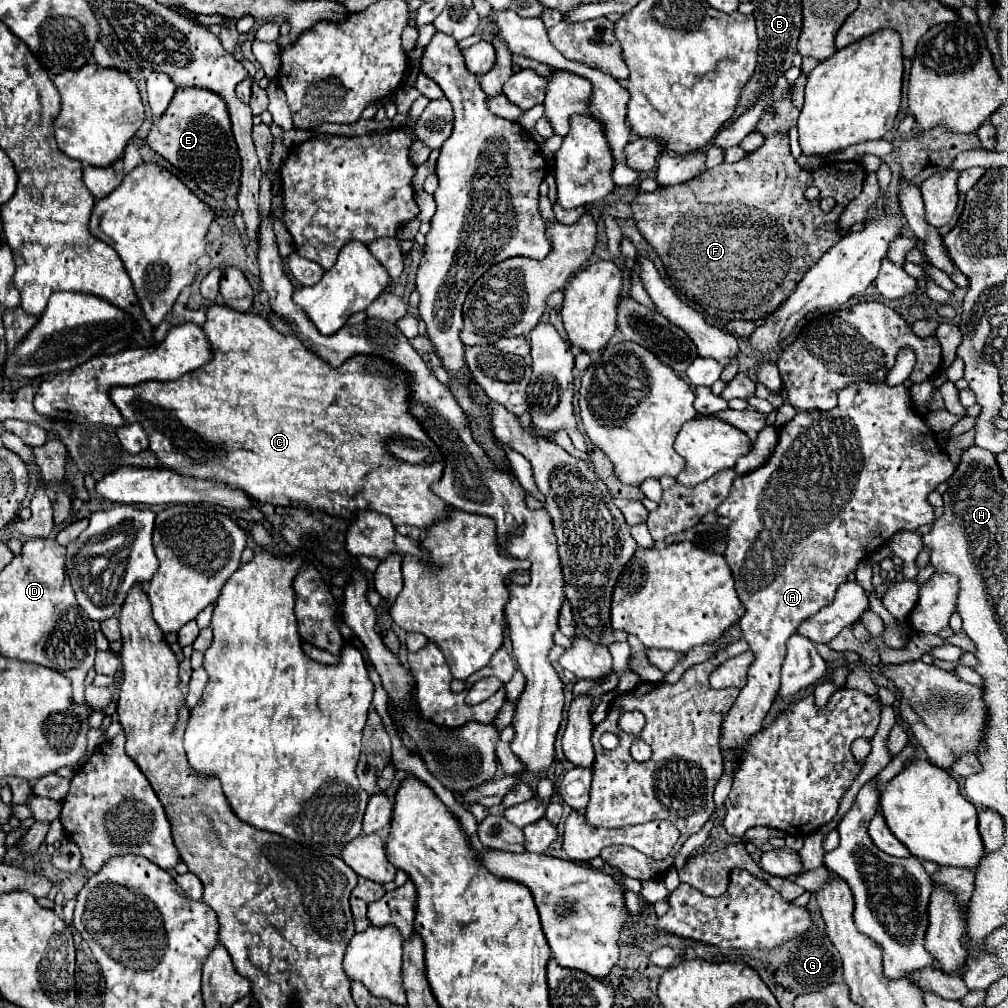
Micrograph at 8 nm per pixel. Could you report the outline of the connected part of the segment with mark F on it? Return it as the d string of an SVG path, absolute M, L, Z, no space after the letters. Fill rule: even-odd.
M790 93L782 101L768 103L766 107L774 107L776 115L770 115L766 111L760 125L756 127L756 131L762 131L766 137L766 143L760 149L748 153L738 163L722 163L718 167L712 167L702 177L696 177L688 183L658 187L652 193L640 191L632 201L636 225L644 235L644 239L660 255L672 285L682 293L686 293L688 299L694 299L694 303L706 309L710 315L716 315L726 321L764 319L766 315L774 313L774 309L778 309L784 299L792 295L802 275L832 245L836 245L842 239L840 215L844 211L844 201L848 205L852 197L860 195L860 189L866 177L866 171L858 161L824 165L816 169L816 173L810 169L802 169L794 161L788 147L788 129L796 125L796 119L798 119L798 109L794 109L790 101ZM810 185L818 187L822 197L836 199L836 207L830 213L824 213L818 207L818 199L808 201L804 197L804 189L808 189Z

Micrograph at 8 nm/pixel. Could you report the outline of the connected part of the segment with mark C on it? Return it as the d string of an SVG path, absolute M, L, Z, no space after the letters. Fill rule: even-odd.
M226 305L206 307L206 321L202 323L202 331L204 331L204 335L210 343L210 349L212 349L212 361L210 363L198 367L194 373L182 375L176 381L144 381L144 383L132 385L132 387L112 387L110 389L112 403L118 407L118 411L122 413L122 417L126 421L140 421L140 425L148 433L150 451L154 451L156 459L166 469L174 469L176 473L182 473L188 477L192 475L198 479L210 477L214 481L226 481L228 485L244 489L254 501L260 501L260 503L272 503L272 505L286 505L286 503L288 505L302 505L304 503L310 509L320 509L320 511L324 511L328 515L336 515L336 517L350 517L358 509L374 509L374 511L390 517L390 521L394 525L416 525L420 529L446 517L448 505L442 503L440 497L436 497L430 491L430 485L436 483L438 477L442 475L442 455L438 453L438 447L430 441L430 437L426 437L426 433L422 431L418 421L414 421L414 417L410 417L406 413L410 389L408 389L408 381L406 381L404 373L398 371L396 365L390 365L388 361L382 361L378 357L356 355L340 367L330 367L316 353L308 351L296 337L282 335L282 333L274 331L262 315L238 313ZM392 439L406 439L410 443L408 447L414 447L416 451L420 449L420 453L426 453L426 461L410 463L410 461L400 459L398 455L394 455L390 451Z

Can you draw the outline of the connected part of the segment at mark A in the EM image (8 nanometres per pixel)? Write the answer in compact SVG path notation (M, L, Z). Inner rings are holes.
M858 383L858 385L848 385L846 389L842 389L842 393L838 395L838 405L834 407L834 409L830 409L830 411L798 411L796 413L796 417L790 421L790 423L786 423L782 429L780 429L780 433L778 433L778 445L776 445L776 449L772 451L772 455L770 455L770 459L762 465L762 467L758 467L758 469L754 469L754 471L750 471L750 473L746 473L746 475L742 475L742 477L736 477L736 481L734 481L734 485L732 485L732 489L730 489L730 495L726 497L726 501L722 501L720 505L718 505L718 509L716 509L716 513L720 515L720 517L728 517L728 519L732 519L732 525L728 527L728 547L726 547L726 553L724 553L724 557L726 557L726 561L728 561L728 565L730 565L730 569L732 569L732 575L734 575L734 581L736 581L736 593L738 593L738 597L740 597L740 601L744 603L744 607L746 607L746 613L740 617L740 621L738 621L738 625L740 625L740 629L742 629L742 637L746 639L746 643L750 645L750 651L754 653L754 663L750 665L750 669L748 669L748 683L746 683L746 687L742 687L742 691L740 691L740 695L738 695L738 699L734 701L734 705L732 705L732 709L726 713L726 717L724 717L724 721L722 721L722 727L720 727L720 751L722 753L726 753L726 751L732 751L732 753L736 753L736 757L740 759L740 753L746 749L746 745L748 745L748 741L750 741L750 737L752 735L756 735L760 729L762 729L762 723L764 723L764 717L768 715L768 711L770 711L770 707L772 707L772 701L774 701L774 693L778 691L778 681L780 681L780 665L782 665L782 661L784 661L784 655L786 655L786 641L790 639L790 635L794 635L794 631L796 631L796 627L804 621L804 619L808 619L808 617L812 617L814 613L818 613L822 607L826 607L826 605L830 605L832 601L834 601L834 595L836 595L836 589L842 585L842 583L846 583L848 581L848 575L850 573L854 573L856 571L856 567L858 567L858 563L864 559L864 557L868 557L870 553L874 553L878 547L882 547L894 533L898 533L898 531L914 531L914 529L918 529L920 525L926 525L926 523L932 523L934 521L934 509L932 509L932 505L928 503L928 495L940 485L940 483L944 483L944 481L948 481L950 477L952 477L952 473L954 473L954 465L952 465L952 461L948 459L948 455L940 449L940 445L938 445L938 441L936 441L936 435L926 427L926 423L924 423L924 417L918 413L918 409L912 405L912 399L910 399L910 393L908 393L908 389L904 387L904 385L896 385L896 387L888 387L886 383L878 383L878 385L874 385L874 383Z

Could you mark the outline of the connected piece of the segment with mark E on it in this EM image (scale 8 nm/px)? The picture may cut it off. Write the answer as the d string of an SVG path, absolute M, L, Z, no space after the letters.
M178 89L166 113L152 125L146 141L158 155L170 161L188 179L192 179L206 195L214 199L232 199L238 195L240 169L242 169L240 155L238 155L238 147L234 145L234 135L230 129L230 115L226 113L226 103L216 93L210 93L206 89Z

